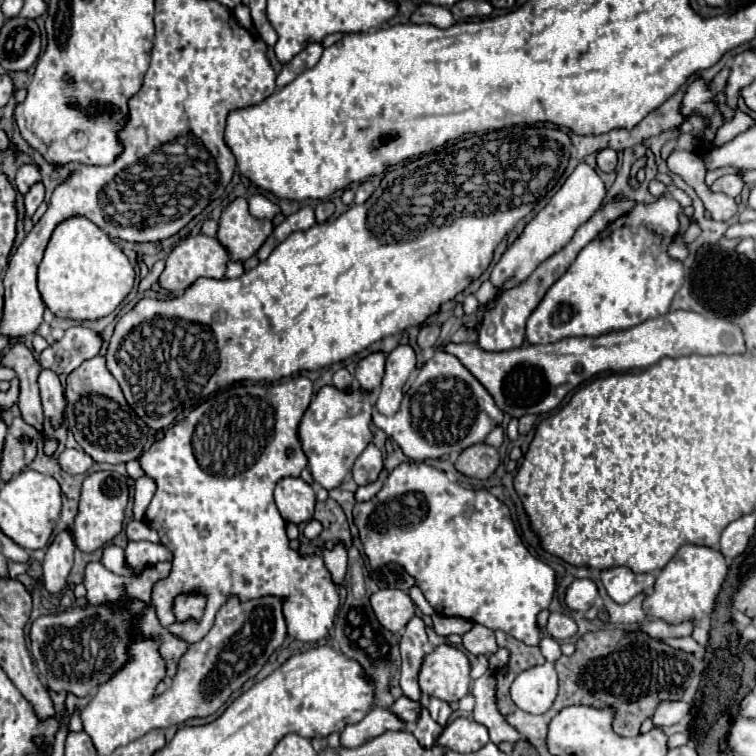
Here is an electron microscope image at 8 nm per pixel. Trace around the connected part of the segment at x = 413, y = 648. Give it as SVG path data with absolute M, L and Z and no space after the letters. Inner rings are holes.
M414 616L404 632L402 632L402 640L400 640L400 652L402 652L402 678L400 678L400 688L404 692L406 698L420 702L422 700L422 692L418 686L418 672L420 666L424 662L424 644L426 644L426 626L422 622L422 618Z

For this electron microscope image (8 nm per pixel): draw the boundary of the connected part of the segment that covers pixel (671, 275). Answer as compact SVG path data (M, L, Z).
M660 196L656 202L636 204L632 212L610 224L610 234L600 234L576 256L568 272L556 280L544 300L532 312L526 324L530 344L548 344L566 336L600 336L602 332L626 330L648 318L658 318L670 310L672 298L684 284L684 264L668 256L668 246L678 234L678 216L682 206L672 196Z

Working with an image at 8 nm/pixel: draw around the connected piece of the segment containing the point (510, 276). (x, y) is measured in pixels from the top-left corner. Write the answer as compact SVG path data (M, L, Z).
M586 162L578 164L564 186L552 196L552 200L528 222L522 236L502 254L500 262L492 268L490 282L498 288L512 288L514 284L526 280L546 258L550 258L554 252L558 252L558 248L564 248L572 240L578 226L582 226L602 206L604 196L606 188L596 170Z

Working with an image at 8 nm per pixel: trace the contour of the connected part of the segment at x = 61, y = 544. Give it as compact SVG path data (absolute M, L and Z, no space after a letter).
M62 530L60 534L56 534L54 542L50 544L46 558L44 558L44 588L48 594L56 596L64 590L66 586L66 578L70 574L72 562L74 562L74 542L72 542L72 534L68 530Z

